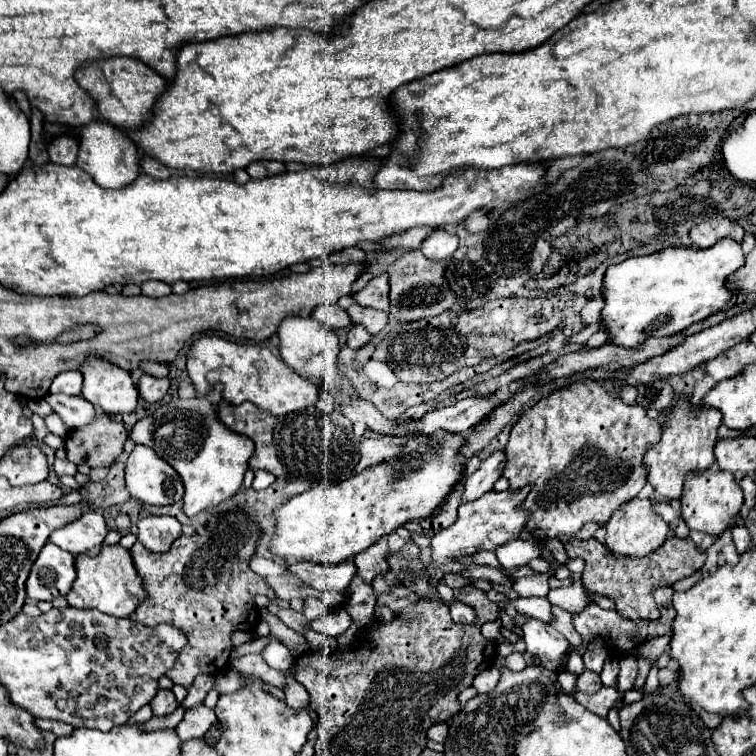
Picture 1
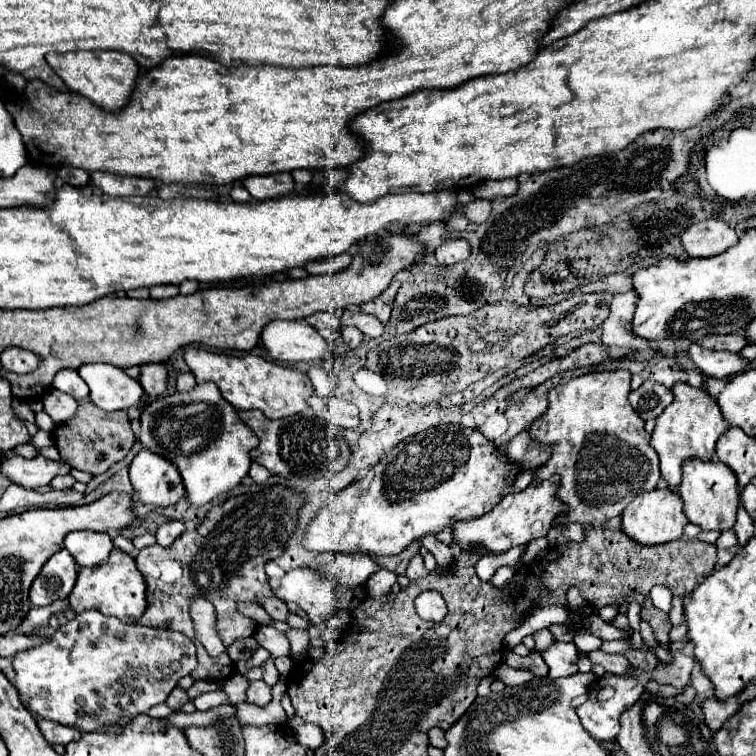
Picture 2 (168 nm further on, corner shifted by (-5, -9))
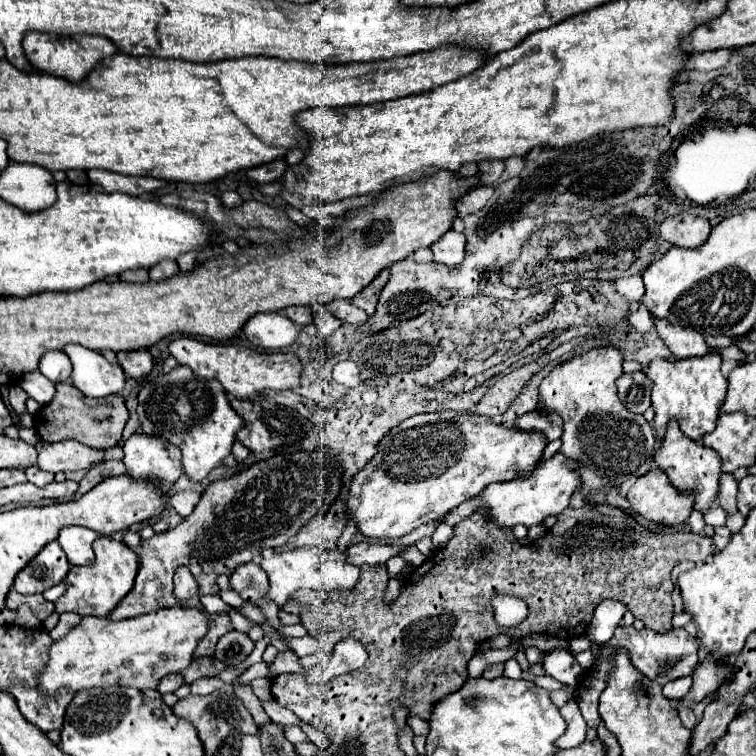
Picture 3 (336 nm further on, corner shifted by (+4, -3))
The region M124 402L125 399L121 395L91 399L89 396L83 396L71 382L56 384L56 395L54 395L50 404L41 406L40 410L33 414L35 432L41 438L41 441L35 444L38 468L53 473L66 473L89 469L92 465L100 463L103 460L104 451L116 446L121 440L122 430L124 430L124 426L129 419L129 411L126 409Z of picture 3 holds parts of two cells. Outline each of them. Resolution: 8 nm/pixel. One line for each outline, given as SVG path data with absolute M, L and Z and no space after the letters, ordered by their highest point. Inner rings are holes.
M71 382L56 384L56 395L50 404L41 406L40 410L33 414L35 432L41 441L48 443L77 440L88 448L108 450L119 444L122 430L128 422L129 411L124 402L125 399L121 395L91 399L89 396L83 396Z
M77 440L35 444L37 450L37 466L53 473L70 472L89 469L103 460L105 452L95 450L78 443Z

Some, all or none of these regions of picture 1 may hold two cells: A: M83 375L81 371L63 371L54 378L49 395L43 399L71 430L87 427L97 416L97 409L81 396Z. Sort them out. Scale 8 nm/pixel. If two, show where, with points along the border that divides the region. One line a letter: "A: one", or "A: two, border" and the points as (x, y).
A: two, border (49, 393), (62, 392), (64, 394), (80, 396)

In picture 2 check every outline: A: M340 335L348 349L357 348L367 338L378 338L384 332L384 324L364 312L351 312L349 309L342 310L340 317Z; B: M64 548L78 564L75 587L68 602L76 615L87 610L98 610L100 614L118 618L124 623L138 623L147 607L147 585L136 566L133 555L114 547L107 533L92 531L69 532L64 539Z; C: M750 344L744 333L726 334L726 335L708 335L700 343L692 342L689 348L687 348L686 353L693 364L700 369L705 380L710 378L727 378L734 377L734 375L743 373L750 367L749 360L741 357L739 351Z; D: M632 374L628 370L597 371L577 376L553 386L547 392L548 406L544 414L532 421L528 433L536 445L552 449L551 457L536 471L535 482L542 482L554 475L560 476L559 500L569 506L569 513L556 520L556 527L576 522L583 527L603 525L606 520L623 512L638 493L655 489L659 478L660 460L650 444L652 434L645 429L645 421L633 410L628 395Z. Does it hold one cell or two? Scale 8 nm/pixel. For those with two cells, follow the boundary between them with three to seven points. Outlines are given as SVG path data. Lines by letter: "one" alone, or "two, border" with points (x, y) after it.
A: two, border (341, 325), (353, 325), (365, 336)
B: two, border (113, 546), (106, 560), (99, 565), (92, 567), (81, 566), (79, 568)
C: two, border (699, 345), (704, 348), (728, 350), (738, 353)
D: one

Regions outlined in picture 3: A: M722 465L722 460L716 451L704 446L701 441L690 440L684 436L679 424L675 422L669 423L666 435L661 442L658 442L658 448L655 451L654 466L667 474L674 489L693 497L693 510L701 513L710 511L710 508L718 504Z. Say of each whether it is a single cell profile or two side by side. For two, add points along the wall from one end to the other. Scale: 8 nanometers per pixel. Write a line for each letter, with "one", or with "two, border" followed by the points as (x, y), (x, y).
A: one

